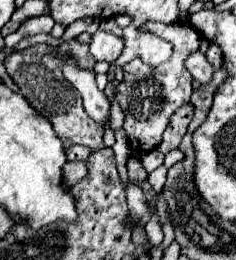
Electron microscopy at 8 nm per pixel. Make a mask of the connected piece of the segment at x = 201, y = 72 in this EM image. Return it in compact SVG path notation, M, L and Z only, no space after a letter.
M201 51L191 53L185 61L185 67L193 75L193 79L197 79L201 83L209 83L213 79L213 65L205 59L205 55Z

